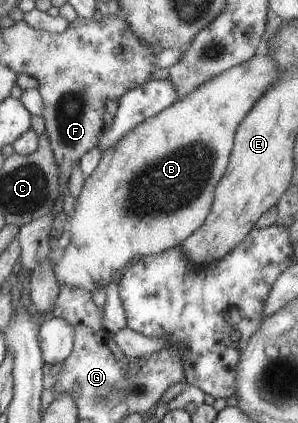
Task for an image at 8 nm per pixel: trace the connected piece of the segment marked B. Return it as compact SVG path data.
M259 50L244 63L207 79L187 96L137 123L114 145L106 148L96 169L84 177L80 193L73 201L73 215L67 226L69 243L63 249L62 257L52 265L59 285L68 284L91 292L105 287L114 271L124 270L137 258L180 246L204 221L210 209L214 188L224 175L229 160L236 126L260 94L278 78L275 61Z

